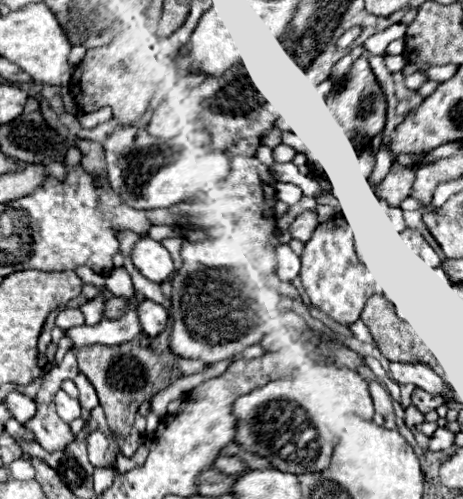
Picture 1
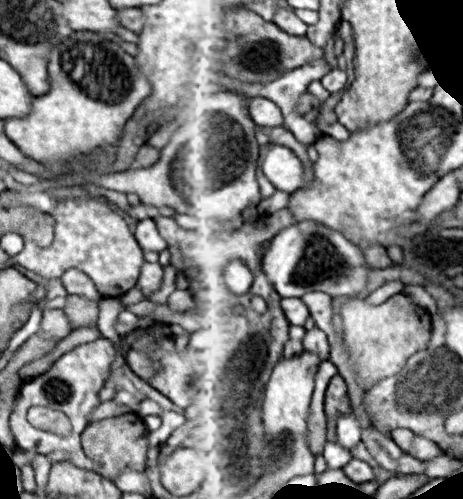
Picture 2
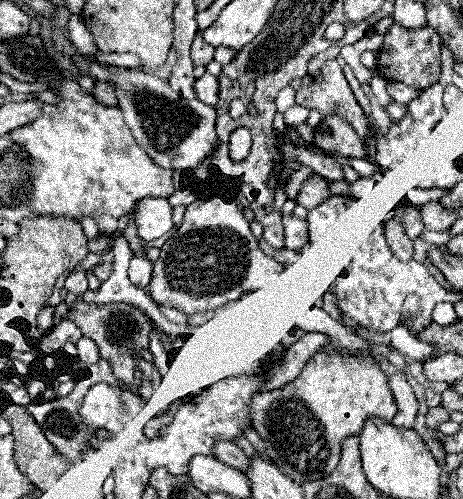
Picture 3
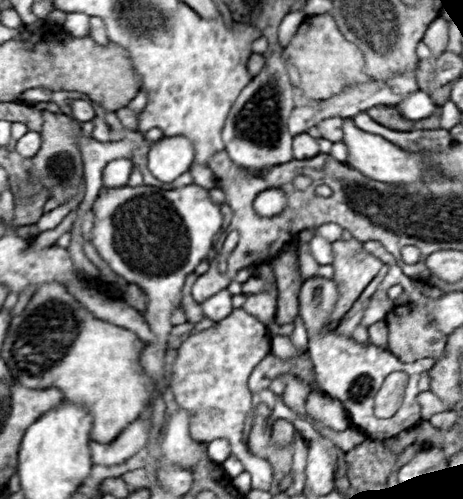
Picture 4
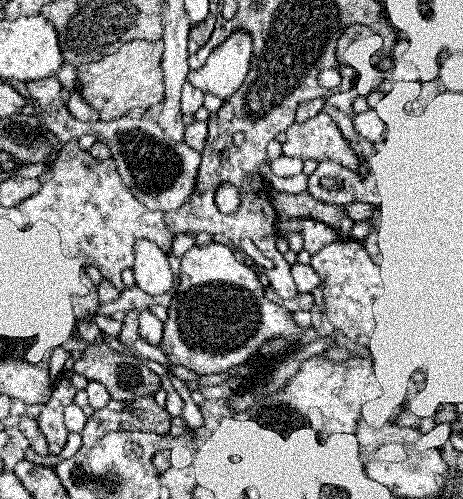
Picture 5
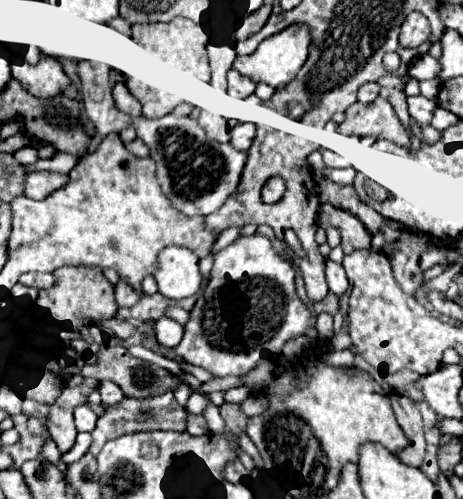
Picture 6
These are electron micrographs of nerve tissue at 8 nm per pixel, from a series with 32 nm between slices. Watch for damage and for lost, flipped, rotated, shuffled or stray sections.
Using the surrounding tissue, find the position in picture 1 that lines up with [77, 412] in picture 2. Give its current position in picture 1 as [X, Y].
[459, 84]

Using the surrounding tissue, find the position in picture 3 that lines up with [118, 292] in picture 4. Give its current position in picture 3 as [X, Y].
[279, 349]

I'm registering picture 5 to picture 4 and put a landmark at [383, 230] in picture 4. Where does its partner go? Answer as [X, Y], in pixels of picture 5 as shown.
[289, 97]

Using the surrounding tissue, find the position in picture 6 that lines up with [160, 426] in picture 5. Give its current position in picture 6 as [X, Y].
[179, 426]

